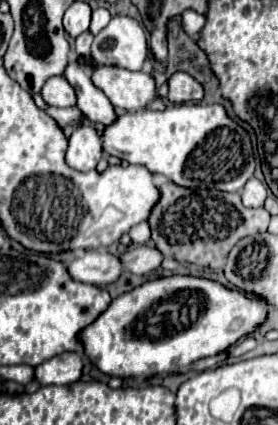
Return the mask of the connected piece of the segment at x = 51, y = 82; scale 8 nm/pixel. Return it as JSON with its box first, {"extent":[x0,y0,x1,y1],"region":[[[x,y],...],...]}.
{"extent":[41,76,77,108],"region":[[[59,76],[49,78],[45,82],[41,96],[49,106],[59,106],[59,108],[77,106],[77,94],[73,94],[73,86],[69,86],[69,82],[65,82],[65,78]]]}

